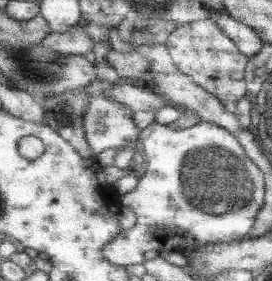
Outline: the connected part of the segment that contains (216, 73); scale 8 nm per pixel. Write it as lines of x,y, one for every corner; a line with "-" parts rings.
215,20
193,22
191,26
175,30
171,38
165,42
165,46
169,48
175,66
183,74
187,74
189,78
193,78
195,84
203,86
205,90
221,98
221,102
227,104
229,108
235,108
235,104
241,98
249,96
249,86
245,82
245,76
251,58
239,50
237,42
229,34
225,34
225,30
221,30
221,26
217,26

